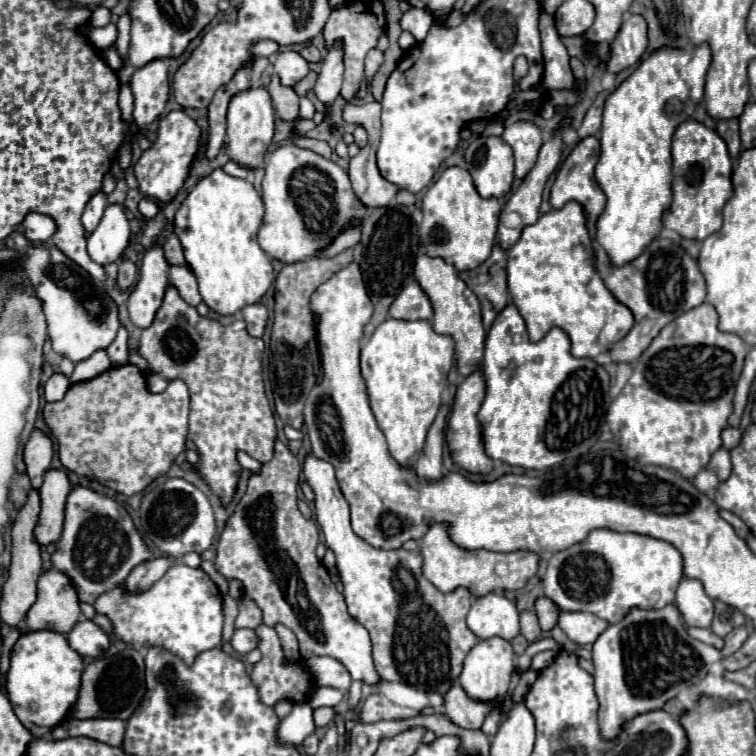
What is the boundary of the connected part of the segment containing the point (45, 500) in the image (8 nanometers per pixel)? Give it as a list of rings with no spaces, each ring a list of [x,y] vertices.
[[[49,469],[45,473],[45,481],[39,489],[41,513],[39,513],[39,523],[35,527],[35,539],[39,545],[49,545],[59,541],[63,533],[65,499],[69,491],[71,491],[71,485],[63,471]]]

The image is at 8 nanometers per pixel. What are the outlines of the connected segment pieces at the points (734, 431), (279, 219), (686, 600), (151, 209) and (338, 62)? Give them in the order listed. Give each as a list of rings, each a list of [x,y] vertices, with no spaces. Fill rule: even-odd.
[[[727,427],[721,433],[721,439],[723,439],[723,447],[725,449],[733,449],[739,443],[739,439],[741,439],[741,429],[739,427]]]
[[[291,143],[267,155],[263,205],[265,217],[259,229],[259,245],[269,257],[281,263],[297,263],[313,257],[331,243],[351,215],[365,217],[365,207],[355,199],[349,175],[333,161]]]
[[[683,577],[677,587],[675,605],[691,627],[709,627],[713,619],[713,599],[703,591],[701,581]]]
[[[143,197],[143,199],[139,201],[139,211],[141,211],[141,215],[149,221],[149,219],[153,219],[153,217],[159,213],[159,207],[157,207],[157,203],[155,203],[153,199]]]
[[[335,43],[335,47],[327,53],[323,61],[321,73],[315,83],[315,95],[319,97],[319,101],[323,101],[323,105],[327,107],[327,113],[331,113],[333,103],[341,91],[341,83],[343,83],[343,59],[341,57],[343,57],[341,43]]]

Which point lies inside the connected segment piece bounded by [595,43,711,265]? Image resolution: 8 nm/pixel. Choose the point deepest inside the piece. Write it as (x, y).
(639, 118)

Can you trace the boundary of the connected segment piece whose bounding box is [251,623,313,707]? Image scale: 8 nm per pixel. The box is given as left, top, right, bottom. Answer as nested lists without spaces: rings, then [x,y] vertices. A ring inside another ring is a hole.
[[[261,623],[257,629],[255,629],[257,637],[259,637],[259,651],[261,651],[261,661],[253,665],[253,671],[251,671],[251,679],[253,683],[257,685],[259,689],[259,697],[265,705],[269,707],[275,707],[279,701],[293,701],[293,703],[307,703],[311,693],[313,693],[313,675],[311,671],[305,667],[303,659],[297,659],[297,661],[289,661],[285,657],[285,651],[283,651],[283,643],[277,635],[277,631],[265,623]]]

